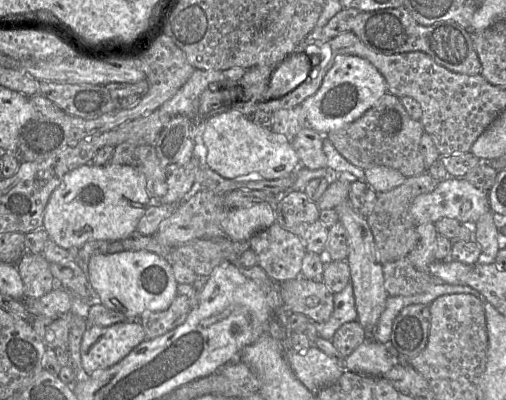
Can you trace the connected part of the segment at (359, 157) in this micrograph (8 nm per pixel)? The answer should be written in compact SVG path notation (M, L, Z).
M386 92L381 100L368 109L361 117L340 129L330 131L328 138L338 152L353 165L362 169L381 165L387 166L398 170L405 177L410 178L425 172L424 158L420 152L420 139L424 132L421 121L412 119L409 116L400 98Z

